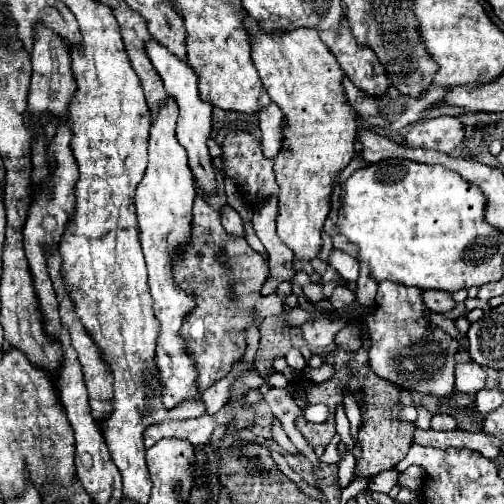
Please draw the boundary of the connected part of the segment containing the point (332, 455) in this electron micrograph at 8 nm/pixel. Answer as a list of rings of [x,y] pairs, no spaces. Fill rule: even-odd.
[[[336,434],[332,441],[327,445],[323,456],[320,458],[320,461],[326,464],[337,463],[340,459],[339,454],[337,454],[337,445],[340,441],[340,437]]]

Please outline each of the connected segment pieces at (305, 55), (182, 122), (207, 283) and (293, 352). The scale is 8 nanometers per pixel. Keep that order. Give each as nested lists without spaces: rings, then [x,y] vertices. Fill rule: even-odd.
[[[246,17],[246,27],[250,31],[250,41],[252,41],[252,61],[258,69],[262,85],[268,91],[270,99],[282,109],[286,121],[286,129],[282,135],[282,149],[274,159],[274,173],[280,187],[278,217],[276,217],[278,237],[284,245],[288,245],[296,253],[296,257],[310,261],[320,253],[320,245],[322,245],[320,231],[330,213],[332,183],[338,171],[342,171],[356,155],[354,139],[358,131],[358,117],[342,89],[342,81],[346,75],[342,73],[338,61],[334,61],[330,49],[326,49],[326,45],[320,41],[316,29],[292,29],[288,33],[276,35],[276,33],[262,31],[258,23],[250,17]]]
[[[148,41],[146,43],[146,53],[148,53],[152,65],[156,67],[156,71],[160,73],[166,93],[180,107],[178,125],[176,125],[176,139],[188,153],[188,165],[192,169],[192,175],[194,175],[194,181],[198,183],[200,193],[208,197],[210,193],[216,191],[216,173],[214,173],[212,157],[208,155],[208,145],[206,145],[206,141],[210,137],[210,131],[212,131],[212,105],[208,105],[200,99],[200,95],[198,95],[198,77],[196,77],[194,69],[188,63],[184,63],[182,59],[172,55],[158,41]]]
[[[196,195],[194,201],[194,221],[192,221],[192,239],[186,247],[186,255],[174,265],[174,279],[186,293],[196,293],[198,305],[182,325],[182,337],[188,341],[188,351],[198,365],[198,389],[204,393],[210,385],[226,377],[232,365],[246,351],[246,329],[252,319],[250,313],[256,311],[260,321],[268,315],[282,313],[282,301],[276,294],[260,295],[260,289],[267,280],[268,263],[258,255],[242,237],[228,235],[220,223],[220,215],[206,203],[202,195]],[[226,249],[228,267],[216,261],[216,253]],[[234,291],[236,301],[230,297]]]
[[[290,349],[290,353],[286,355],[286,361],[288,361],[288,365],[290,365],[292,369],[298,369],[298,371],[302,371],[302,369],[306,367],[306,361],[304,361],[300,349]]]

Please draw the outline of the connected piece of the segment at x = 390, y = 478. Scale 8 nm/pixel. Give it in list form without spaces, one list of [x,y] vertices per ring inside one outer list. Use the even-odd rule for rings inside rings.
[[[387,470],[372,478],[368,484],[368,489],[373,492],[388,494],[398,480],[397,470]]]

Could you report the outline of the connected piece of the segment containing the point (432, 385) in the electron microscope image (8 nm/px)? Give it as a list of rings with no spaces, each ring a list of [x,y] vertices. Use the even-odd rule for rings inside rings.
[[[380,281],[372,313],[360,319],[360,338],[368,339],[368,365],[370,369],[406,391],[444,397],[454,391],[454,355],[458,341],[440,327],[434,327],[426,315],[428,307],[422,301],[422,289],[406,287],[394,281]]]

